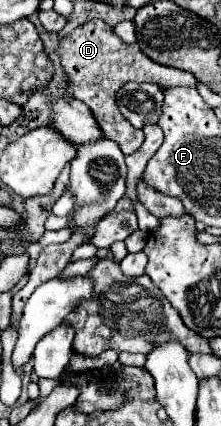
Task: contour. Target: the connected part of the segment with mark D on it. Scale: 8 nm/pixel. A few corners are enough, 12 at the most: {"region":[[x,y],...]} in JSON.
{"region":[[101,19],[61,37],[67,95],[91,109],[125,155],[143,131],[115,103],[127,81],[195,87],[191,73],[151,61]]}

